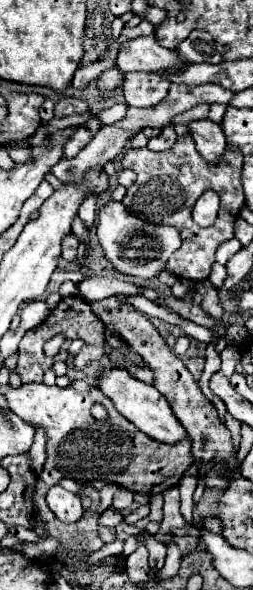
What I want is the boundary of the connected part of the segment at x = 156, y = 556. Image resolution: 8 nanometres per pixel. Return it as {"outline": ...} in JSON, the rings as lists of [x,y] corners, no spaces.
{"outline":[[[147,535],[144,539],[145,547],[149,551],[149,563],[155,571],[159,571],[165,563],[165,555],[167,555],[167,547],[163,543],[159,543],[157,539],[153,539],[151,535]]]}

